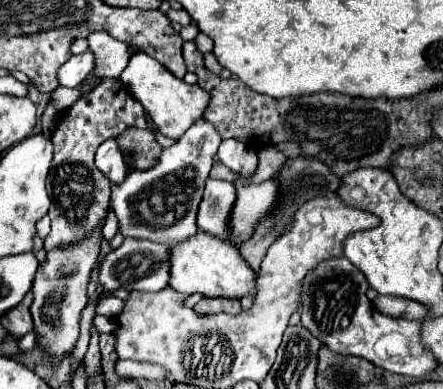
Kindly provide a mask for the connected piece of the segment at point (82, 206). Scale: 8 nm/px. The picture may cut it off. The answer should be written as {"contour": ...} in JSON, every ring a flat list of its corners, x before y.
{"contour":[[102,79,98,87,94,87,88,95,80,97,58,121,56,131,52,133,52,143,54,143,54,161,52,161,52,169,48,173,46,179,46,191,50,195,50,219,52,219,52,231,44,241,44,249,52,251,56,247,68,247,68,245,76,245,84,239,88,239,94,229,98,229,104,219,106,219,106,209,110,207,110,179,94,165,94,153,98,149,98,145,106,139,116,137,124,127,138,127,138,129,146,129,148,121,144,115,142,105,128,93,124,91,124,87,118,83,118,79]]}

